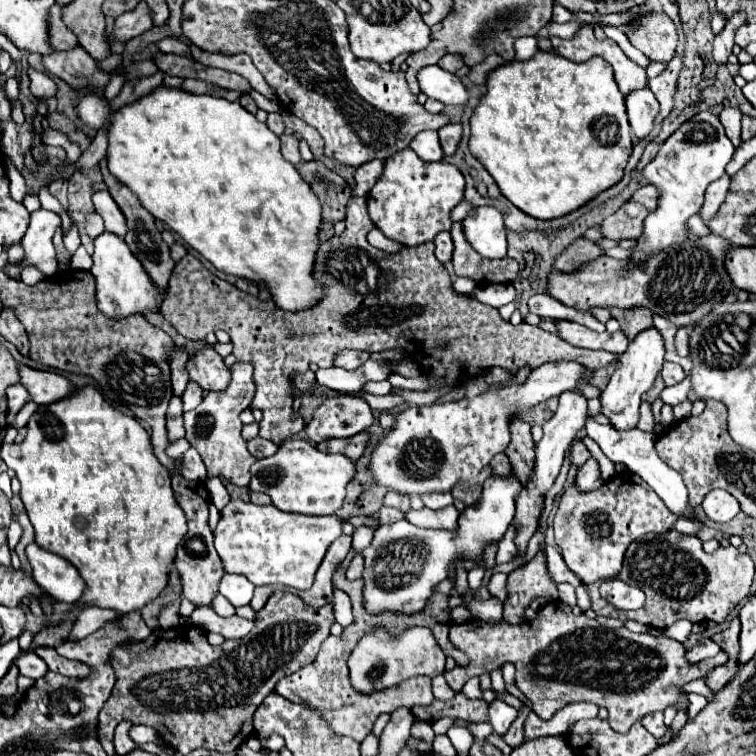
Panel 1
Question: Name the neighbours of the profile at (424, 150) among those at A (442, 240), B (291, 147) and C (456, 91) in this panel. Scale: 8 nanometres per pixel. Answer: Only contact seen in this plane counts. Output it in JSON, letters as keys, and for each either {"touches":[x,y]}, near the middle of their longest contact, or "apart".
{"A":"apart","B":"apart","C":"apart"}

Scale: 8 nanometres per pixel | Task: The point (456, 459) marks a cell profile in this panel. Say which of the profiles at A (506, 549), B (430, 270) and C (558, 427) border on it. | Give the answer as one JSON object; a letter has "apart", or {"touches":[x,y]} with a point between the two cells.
{"A":"apart","B":{"touches":[561,360]},"C":{"touches":[566,390]}}

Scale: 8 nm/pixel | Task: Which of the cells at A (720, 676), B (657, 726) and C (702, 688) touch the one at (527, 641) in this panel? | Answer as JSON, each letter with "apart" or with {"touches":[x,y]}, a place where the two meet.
{"A":{"touches":[714,667]},"B":{"touches":[650,712]},"C":{"touches":[689,682]}}

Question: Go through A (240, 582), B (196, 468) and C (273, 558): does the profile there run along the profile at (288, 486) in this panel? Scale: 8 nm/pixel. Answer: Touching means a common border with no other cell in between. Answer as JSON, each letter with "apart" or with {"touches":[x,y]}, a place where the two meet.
{"A":"apart","B":"apart","C":{"touches":[300,513]}}

